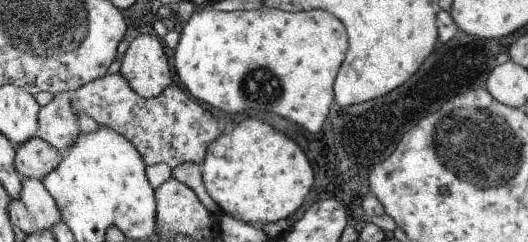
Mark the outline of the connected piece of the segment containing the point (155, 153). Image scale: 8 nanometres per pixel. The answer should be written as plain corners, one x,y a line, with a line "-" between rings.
120,71
96,78
71,95
71,106
76,115
82,111
98,125
119,131
137,147
149,166
166,163
173,168
184,162
202,165
208,147
229,129
226,116
190,99
176,84
156,98
145,98
132,89
127,77

